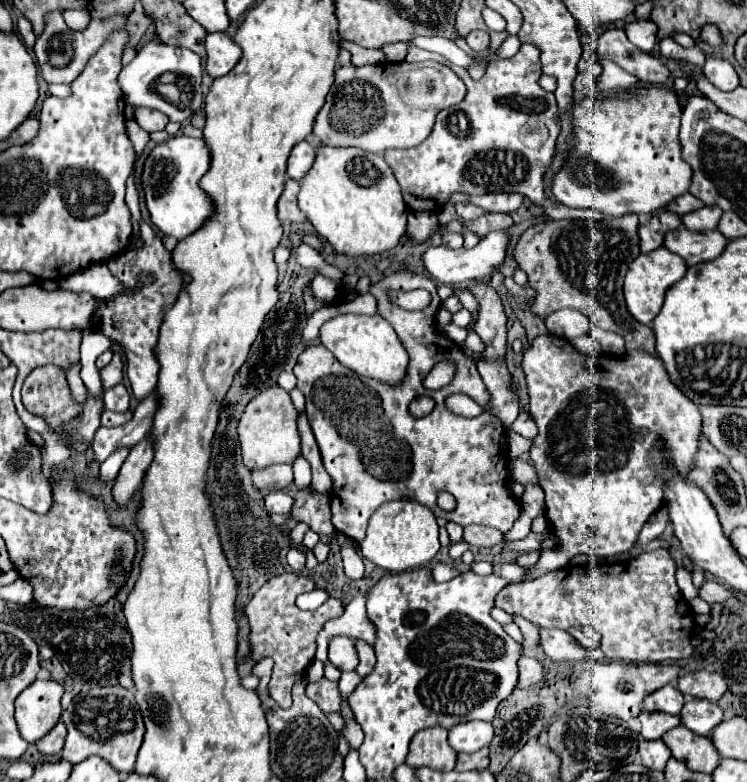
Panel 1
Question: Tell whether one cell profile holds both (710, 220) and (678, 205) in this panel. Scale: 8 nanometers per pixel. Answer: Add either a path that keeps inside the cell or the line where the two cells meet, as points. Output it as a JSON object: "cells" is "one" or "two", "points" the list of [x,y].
{"cells":"two","points":[[682,217],[685,214],[688,214],[689,212],[694,212],[695,210],[699,210],[699,208],[702,208],[706,205]]}

